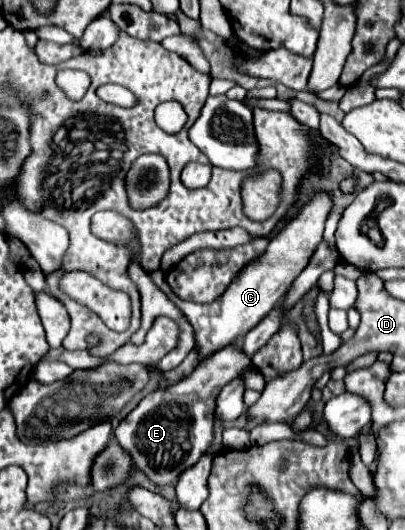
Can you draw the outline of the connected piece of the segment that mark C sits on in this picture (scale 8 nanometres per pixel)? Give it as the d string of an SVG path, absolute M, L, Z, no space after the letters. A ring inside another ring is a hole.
M317 195L305 209L301 209L301 213L295 219L291 219L285 225L285 229L281 229L269 241L267 251L259 259L255 259L255 263L249 263L247 267L243 267L243 271L239 271L235 283L231 283L231 287L227 287L227 291L213 303L179 303L179 299L171 295L171 289L167 289L163 271L151 273L153 281L177 303L177 307L185 313L187 321L191 323L195 333L195 347L199 351L199 361L207 359L209 355L217 353L219 349L231 343L241 341L241 337L247 331L251 331L255 323L259 323L265 315L269 315L269 311L273 311L273 307L289 291L293 279L307 267L317 245L323 241L323 227L329 211L331 199L327 195Z

